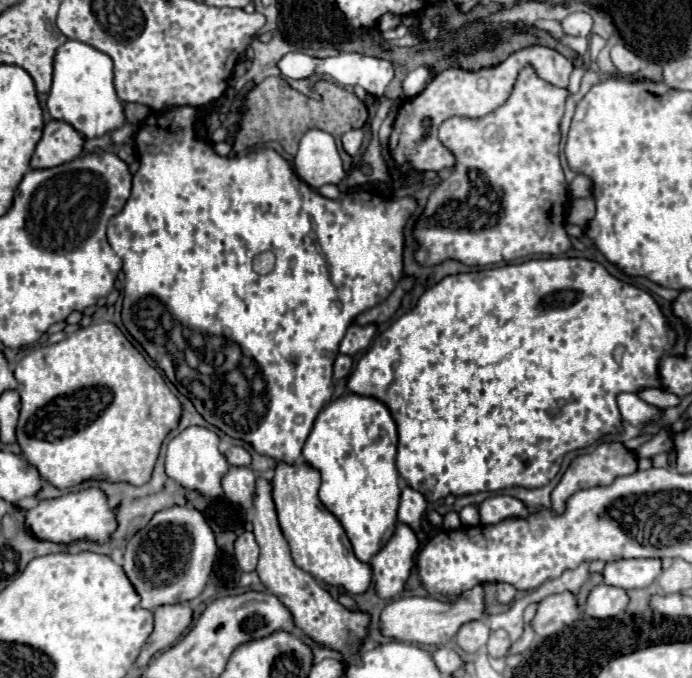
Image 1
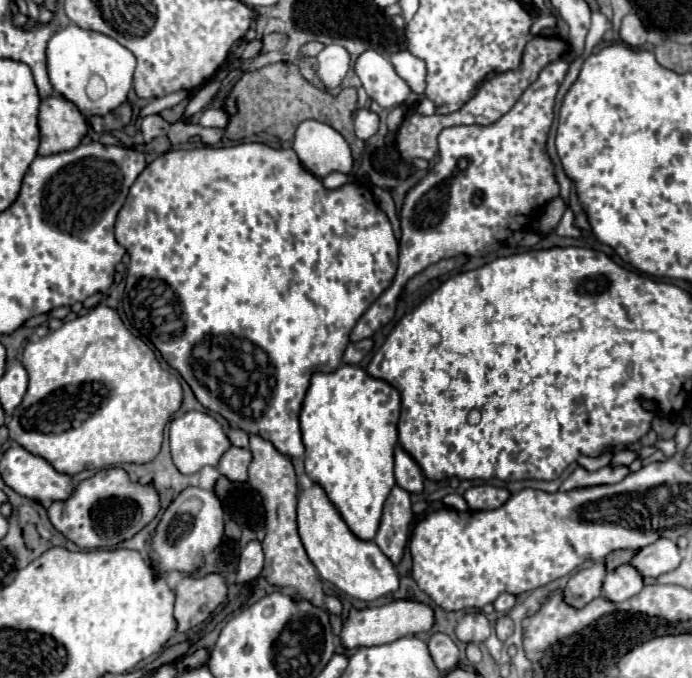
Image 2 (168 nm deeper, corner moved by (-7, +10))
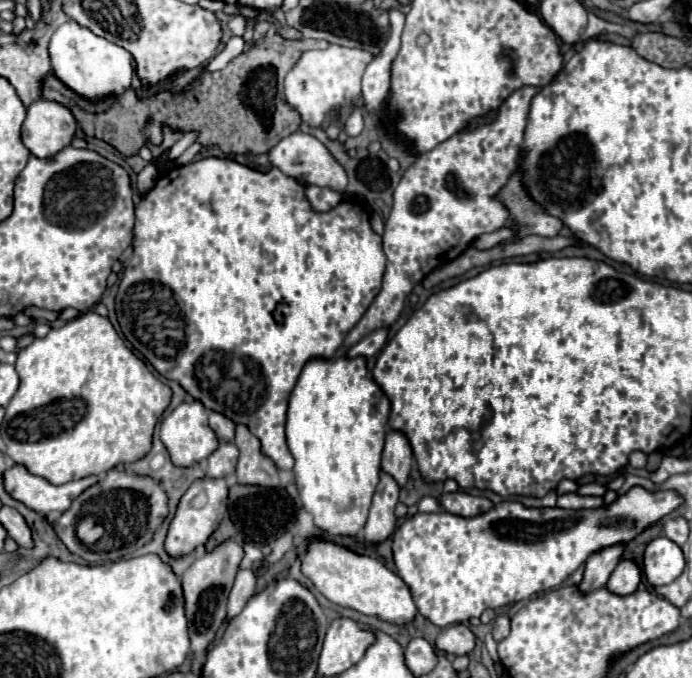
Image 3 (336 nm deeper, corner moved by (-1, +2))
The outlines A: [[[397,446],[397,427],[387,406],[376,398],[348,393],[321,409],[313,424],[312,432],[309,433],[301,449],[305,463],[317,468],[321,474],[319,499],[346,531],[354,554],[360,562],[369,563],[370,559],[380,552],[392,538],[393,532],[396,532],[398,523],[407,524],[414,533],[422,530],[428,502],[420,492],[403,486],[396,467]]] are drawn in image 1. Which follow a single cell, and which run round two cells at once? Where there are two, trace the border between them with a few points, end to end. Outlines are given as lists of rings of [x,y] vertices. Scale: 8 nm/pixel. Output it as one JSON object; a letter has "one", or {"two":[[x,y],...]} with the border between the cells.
{"A":{"two":[[402,485],[396,515],[399,522]]}}

